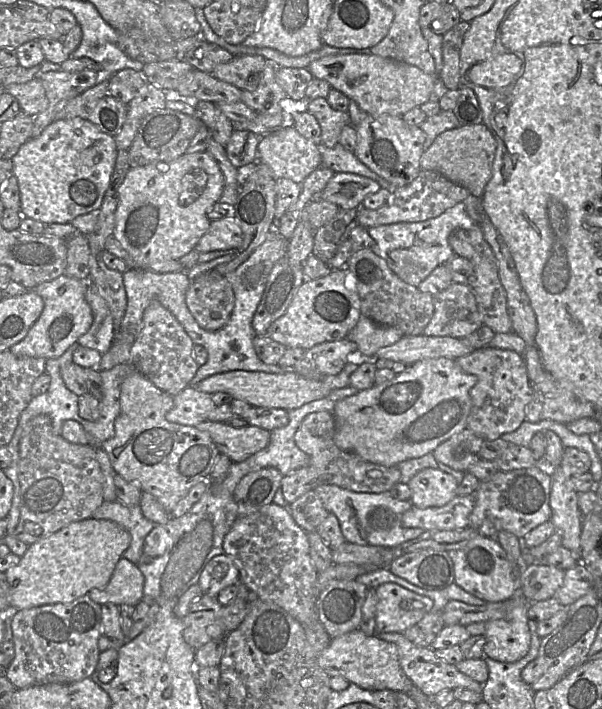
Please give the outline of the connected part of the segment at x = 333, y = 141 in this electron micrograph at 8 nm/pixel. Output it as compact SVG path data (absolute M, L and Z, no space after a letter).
M319 97L305 100L308 111L313 114L321 128L321 143L332 148L339 143L342 129L350 124L348 112L338 111L331 107L327 98Z

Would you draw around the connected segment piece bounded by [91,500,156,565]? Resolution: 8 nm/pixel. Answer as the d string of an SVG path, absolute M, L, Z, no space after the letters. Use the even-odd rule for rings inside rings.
M118 500L104 501L91 518L111 520L129 532L131 543L122 557L137 565L143 553L145 538L156 526L143 515L140 506L125 505Z

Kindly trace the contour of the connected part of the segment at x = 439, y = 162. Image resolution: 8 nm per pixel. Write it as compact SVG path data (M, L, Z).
M483 124L460 125L439 134L420 159L422 170L440 173L450 181L466 188L470 194L481 198L492 175L493 160L497 142Z

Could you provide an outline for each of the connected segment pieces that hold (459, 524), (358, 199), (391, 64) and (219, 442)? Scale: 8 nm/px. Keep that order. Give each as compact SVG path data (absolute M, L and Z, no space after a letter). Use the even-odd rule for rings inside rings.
M475 495L456 496L442 507L419 509L412 506L401 518L405 528L428 530L459 530L469 527L469 516L475 505Z
M335 173L315 199L336 204L342 209L358 209L363 200L381 186L375 180L354 173Z
M374 54L329 55L311 62L308 70L313 77L326 80L332 88L339 90L350 100L357 102L369 115L388 114L402 117L410 109L420 107L429 101L435 84L433 76L414 65Z
M204 421L195 426L208 432L219 452L239 463L261 451L270 441L270 432L250 424L231 427L222 422Z

